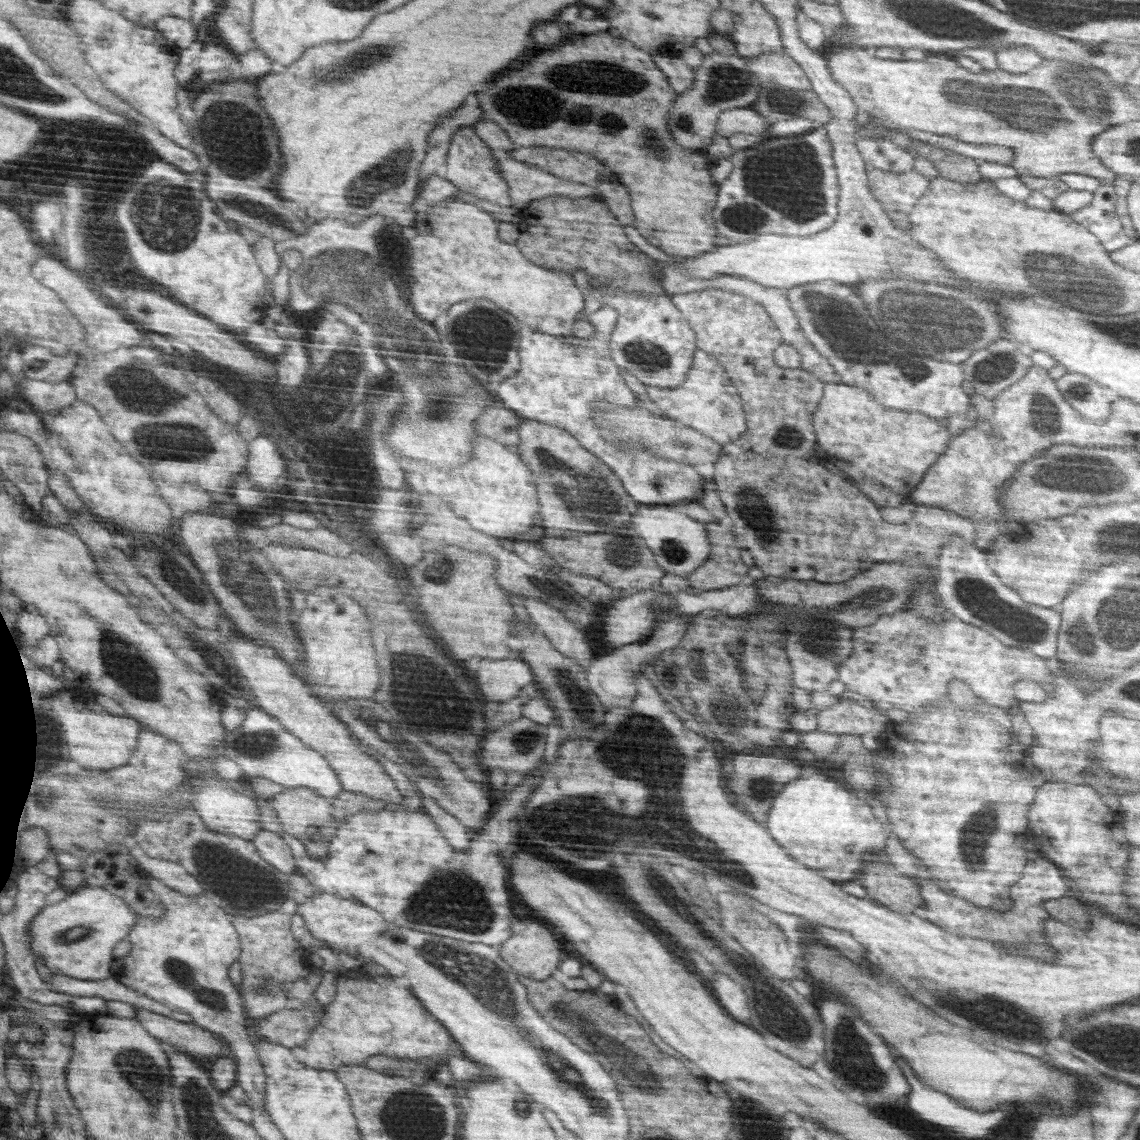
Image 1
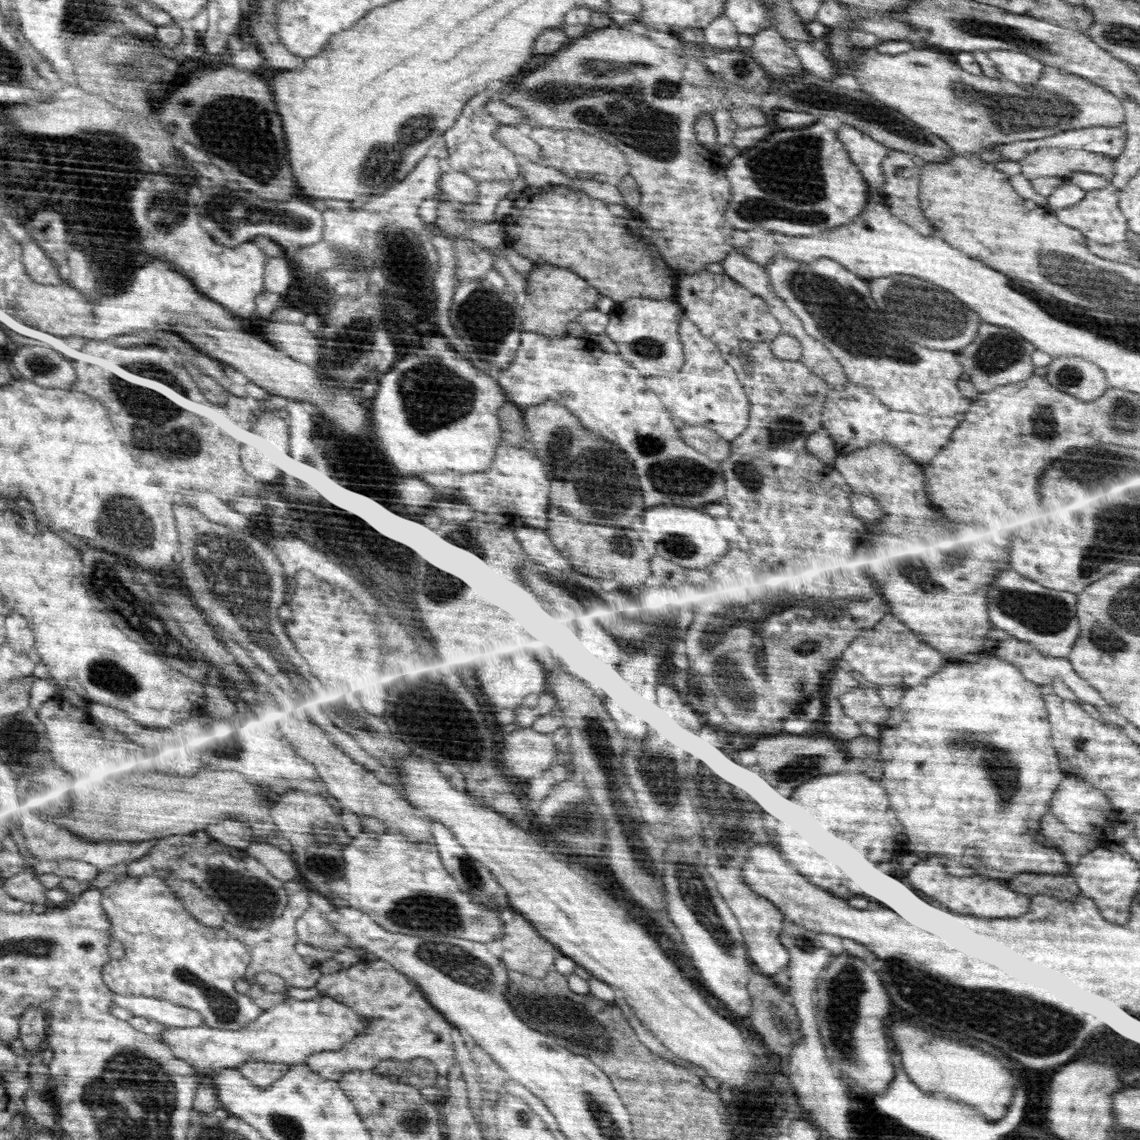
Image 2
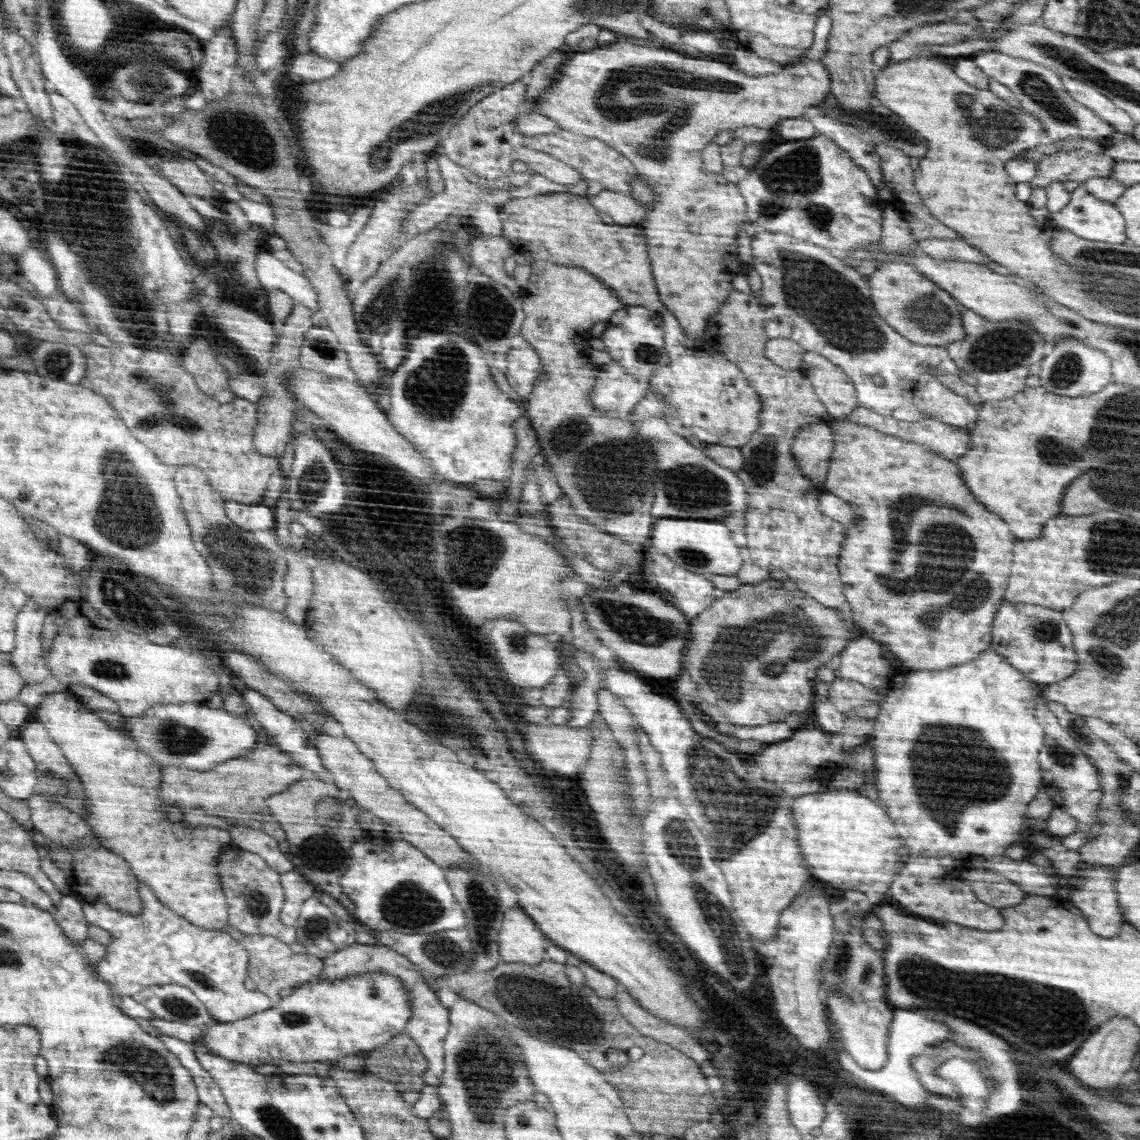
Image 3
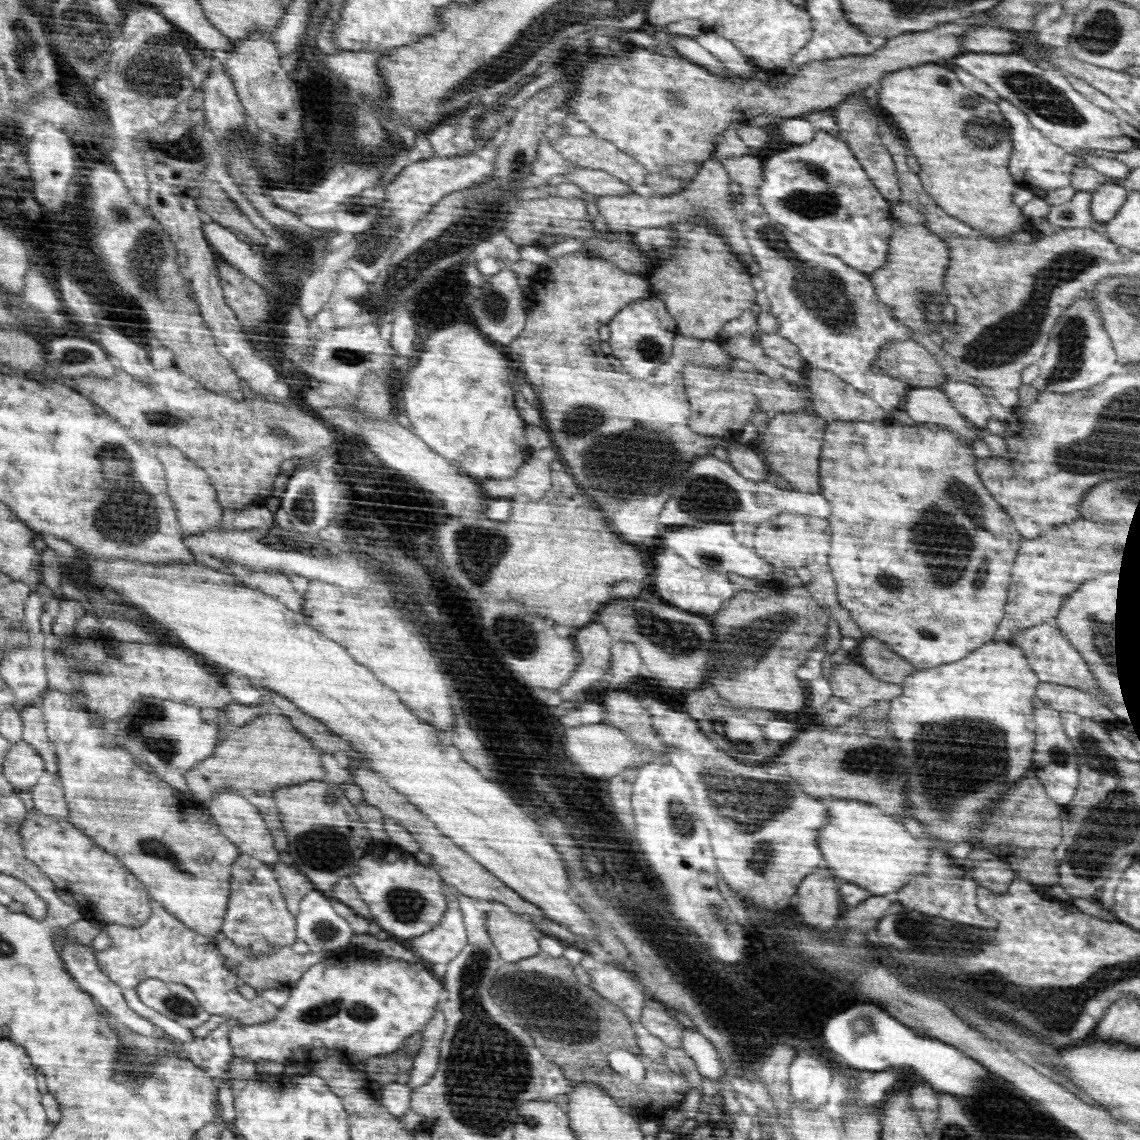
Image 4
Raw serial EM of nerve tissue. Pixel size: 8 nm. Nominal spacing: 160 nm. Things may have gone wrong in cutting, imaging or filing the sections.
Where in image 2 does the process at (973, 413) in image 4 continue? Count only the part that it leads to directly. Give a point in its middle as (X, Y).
(835, 305)

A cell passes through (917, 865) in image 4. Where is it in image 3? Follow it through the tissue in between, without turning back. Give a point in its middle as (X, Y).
(852, 845)

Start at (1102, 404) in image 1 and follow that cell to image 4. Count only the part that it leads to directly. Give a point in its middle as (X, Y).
(1079, 353)

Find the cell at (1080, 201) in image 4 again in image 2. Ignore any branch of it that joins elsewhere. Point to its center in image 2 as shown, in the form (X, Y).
(1097, 215)

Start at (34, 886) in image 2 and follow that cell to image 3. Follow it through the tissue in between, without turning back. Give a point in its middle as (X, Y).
(18, 881)

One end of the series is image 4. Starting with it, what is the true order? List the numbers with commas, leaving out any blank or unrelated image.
4, 3, 2, 1

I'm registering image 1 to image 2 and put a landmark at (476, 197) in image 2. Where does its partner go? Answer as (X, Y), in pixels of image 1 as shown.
(476, 203)

